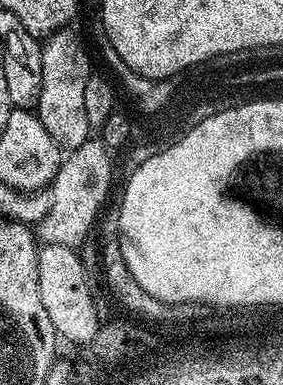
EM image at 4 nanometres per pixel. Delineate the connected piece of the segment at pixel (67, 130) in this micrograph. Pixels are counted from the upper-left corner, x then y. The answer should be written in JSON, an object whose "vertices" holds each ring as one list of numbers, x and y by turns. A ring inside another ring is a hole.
{"vertices":[[69,30,55,32,44,41,41,49,43,82,35,109,43,126,47,126,47,134,51,134,51,138,65,150,77,148,91,136,87,110,83,106,83,90,87,90,91,75,89,56,71,33]]}

